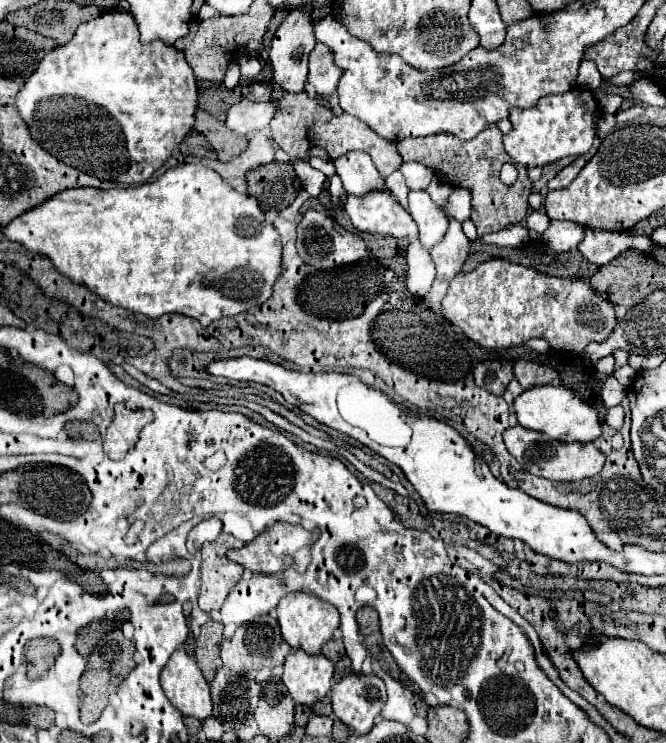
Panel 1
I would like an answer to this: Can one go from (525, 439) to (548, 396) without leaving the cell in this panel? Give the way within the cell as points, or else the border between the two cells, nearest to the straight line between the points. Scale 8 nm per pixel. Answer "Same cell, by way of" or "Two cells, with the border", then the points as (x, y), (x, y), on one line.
Two cells, with the border (516, 421), (525, 428), (546, 434), (555, 440), (559, 440), (559, 442), (594, 443)

